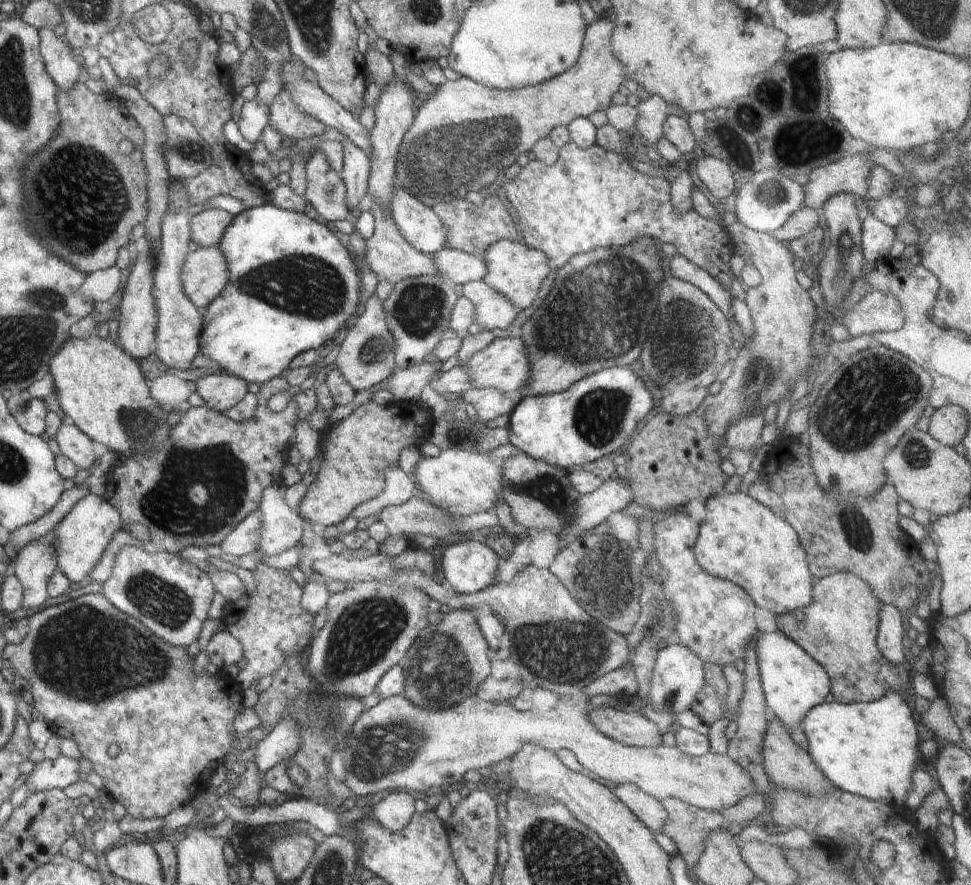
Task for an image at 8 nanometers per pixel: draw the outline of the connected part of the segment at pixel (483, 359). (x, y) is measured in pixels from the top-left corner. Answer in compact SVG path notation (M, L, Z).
M521 337L495 338L487 348L474 354L474 356L470 356L466 366L461 366L461 368L468 372L475 388L496 388L496 390L502 390L504 394L510 396L518 395L524 386L528 386L528 380L532 376L528 350L524 347Z

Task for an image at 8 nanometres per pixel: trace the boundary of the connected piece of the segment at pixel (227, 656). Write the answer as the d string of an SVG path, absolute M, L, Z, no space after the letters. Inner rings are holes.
M227 629L216 632L205 651L211 664L214 664L218 669L224 669L230 664L237 664L244 655L240 642Z

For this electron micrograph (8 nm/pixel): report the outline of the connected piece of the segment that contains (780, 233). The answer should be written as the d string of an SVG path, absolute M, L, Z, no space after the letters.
M804 206L797 212L790 214L790 218L786 220L786 223L771 234L778 242L788 245L792 240L804 236L810 230L819 227L819 222L822 219L821 215L822 213L814 210L814 208Z

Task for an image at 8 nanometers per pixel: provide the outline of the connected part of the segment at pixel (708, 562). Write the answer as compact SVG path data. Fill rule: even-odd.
M733 487L722 494L710 496L705 501L705 508L706 519L700 525L693 549L696 562L704 572L734 582L752 598L756 607L765 608L776 616L812 604L815 579L810 575L803 543L800 542L799 535L792 530L792 526L779 518L770 508Z

